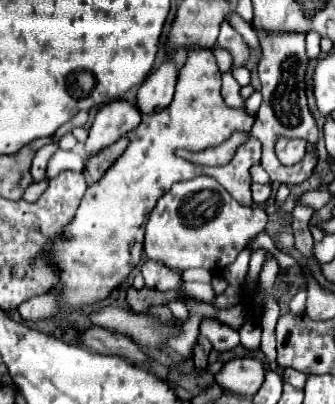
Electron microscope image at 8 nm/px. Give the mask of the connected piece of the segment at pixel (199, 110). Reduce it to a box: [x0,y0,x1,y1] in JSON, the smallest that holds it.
[46,50,260,312]

